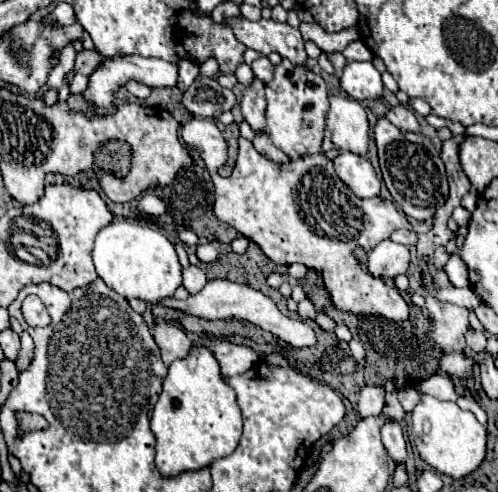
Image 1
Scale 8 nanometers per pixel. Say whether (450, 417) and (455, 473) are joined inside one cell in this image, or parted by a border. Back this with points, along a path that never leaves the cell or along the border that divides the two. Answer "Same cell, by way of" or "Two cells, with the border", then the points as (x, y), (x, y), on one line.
Same cell, by way of (455, 445)

